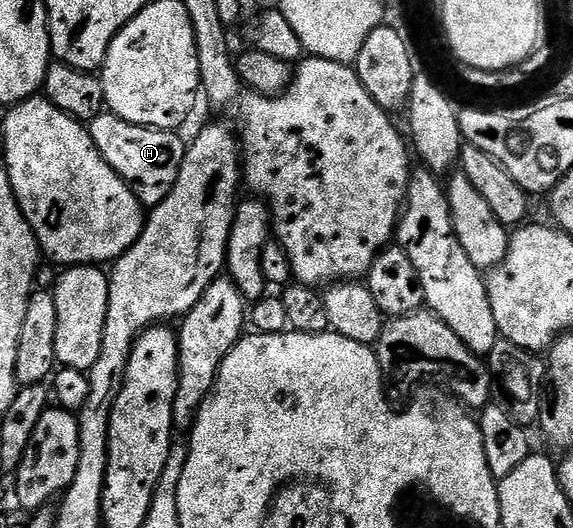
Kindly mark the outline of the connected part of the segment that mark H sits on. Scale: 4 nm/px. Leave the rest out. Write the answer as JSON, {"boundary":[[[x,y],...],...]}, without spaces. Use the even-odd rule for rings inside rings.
{"boundary":[[[107,111],[90,122],[90,132],[102,159],[106,159],[113,171],[128,184],[141,205],[155,207],[163,203],[182,167],[186,145],[183,140],[180,142],[179,132],[126,123],[126,119],[118,119]]]}

